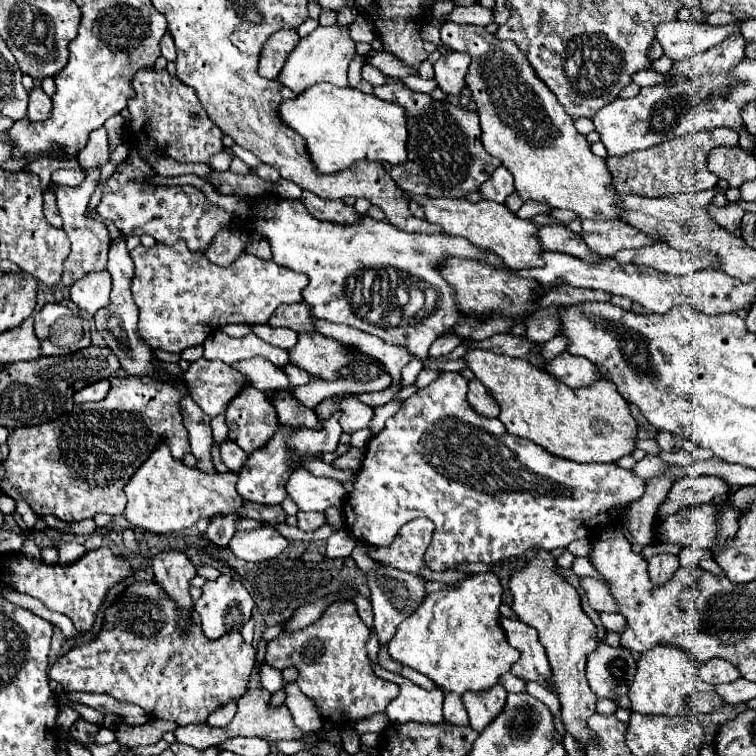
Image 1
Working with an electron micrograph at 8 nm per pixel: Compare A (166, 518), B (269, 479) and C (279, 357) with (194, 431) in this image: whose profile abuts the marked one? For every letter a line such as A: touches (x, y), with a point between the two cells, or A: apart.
A: touches (204, 470)
B: apart
C: apart

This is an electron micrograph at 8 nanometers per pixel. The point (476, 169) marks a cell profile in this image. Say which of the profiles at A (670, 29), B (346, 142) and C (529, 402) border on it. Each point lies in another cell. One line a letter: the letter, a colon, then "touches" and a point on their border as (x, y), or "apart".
A: apart
B: touches (405, 125)
C: apart

